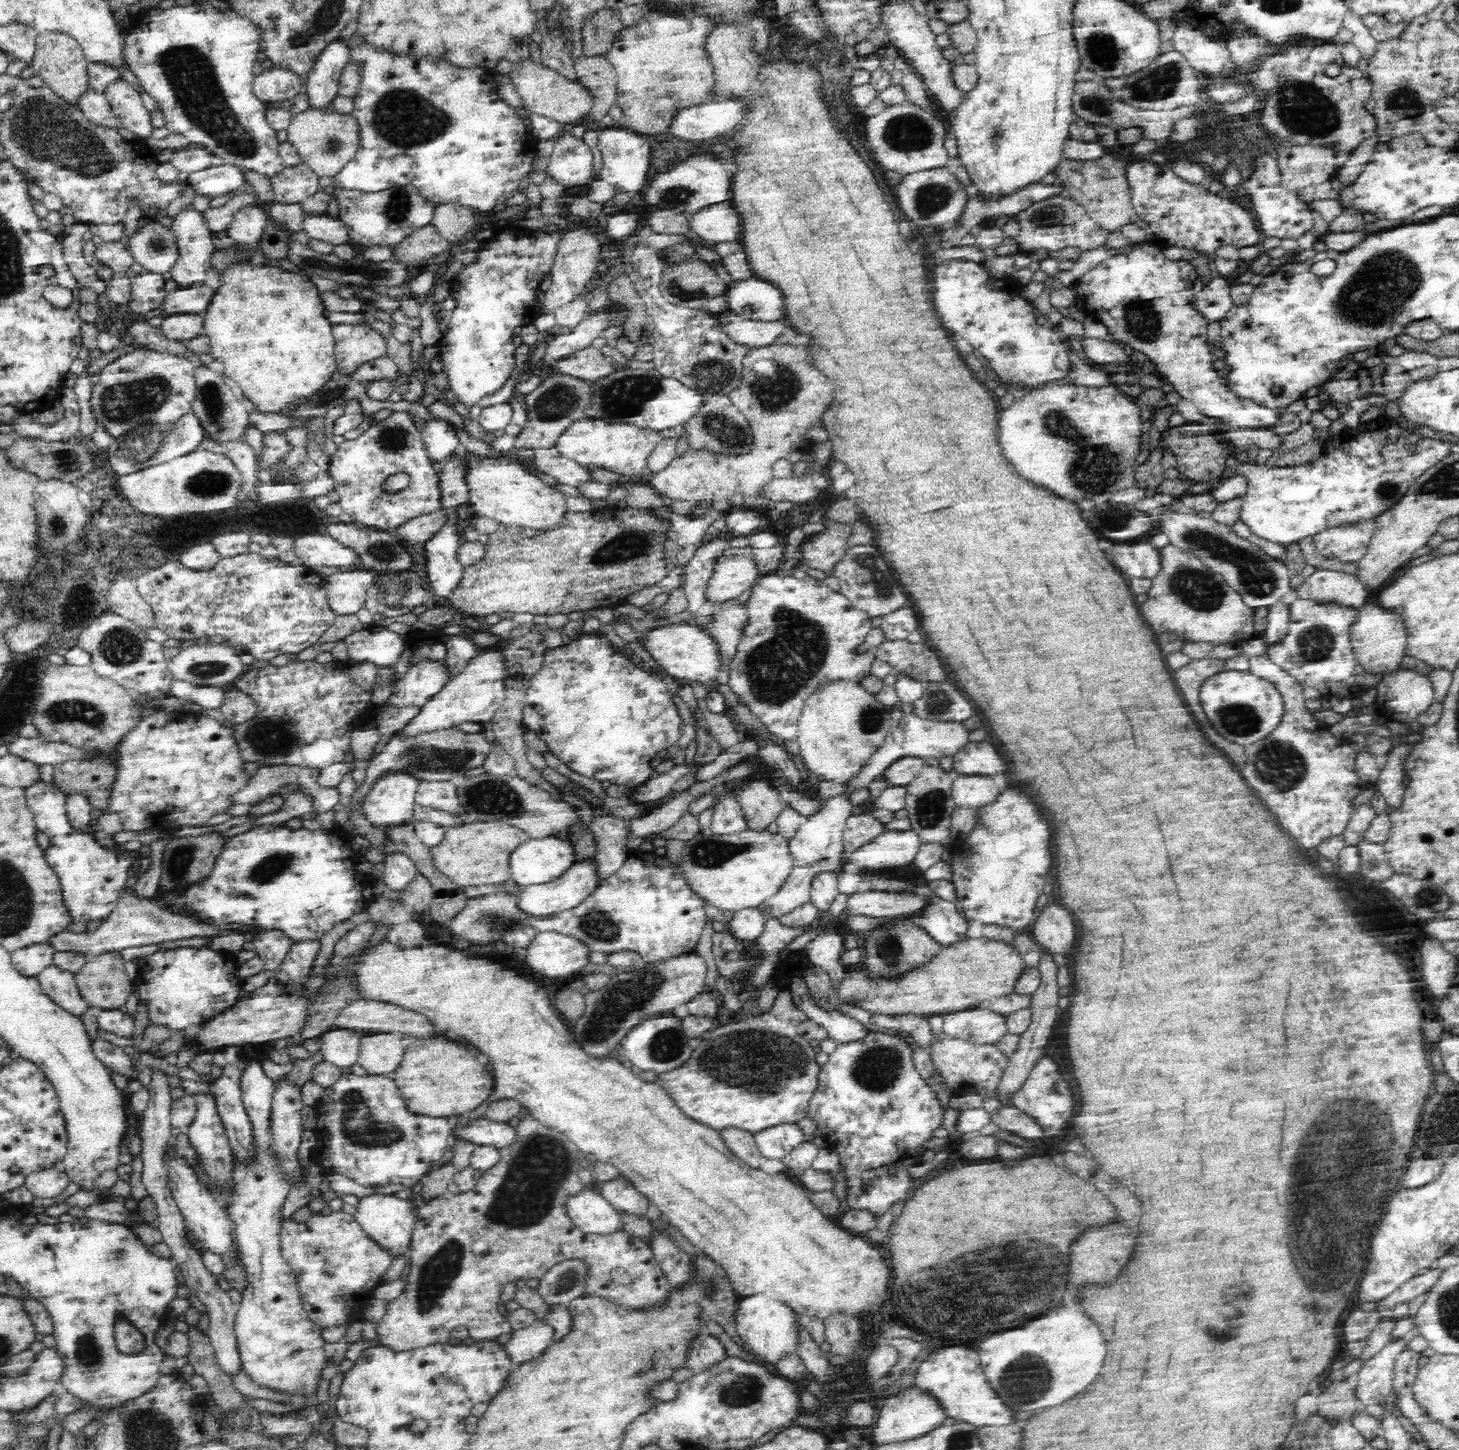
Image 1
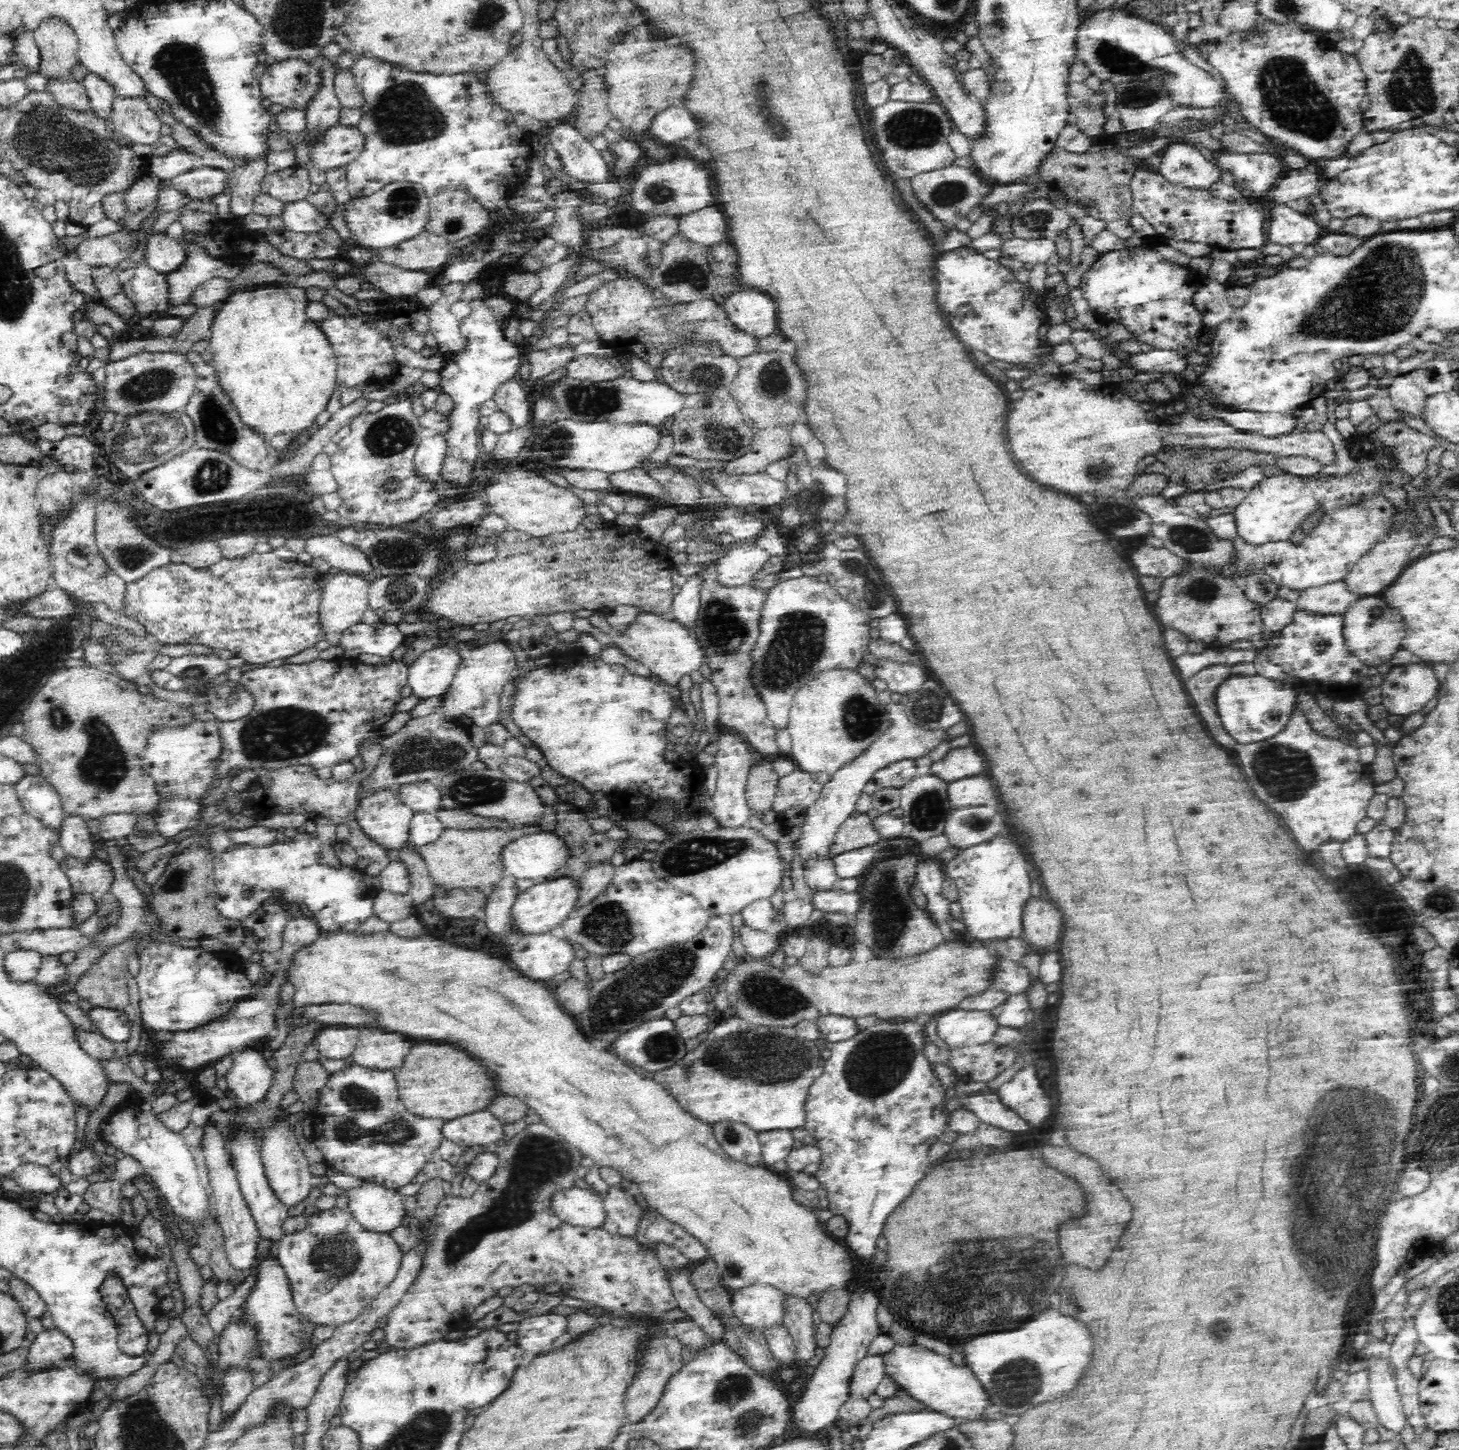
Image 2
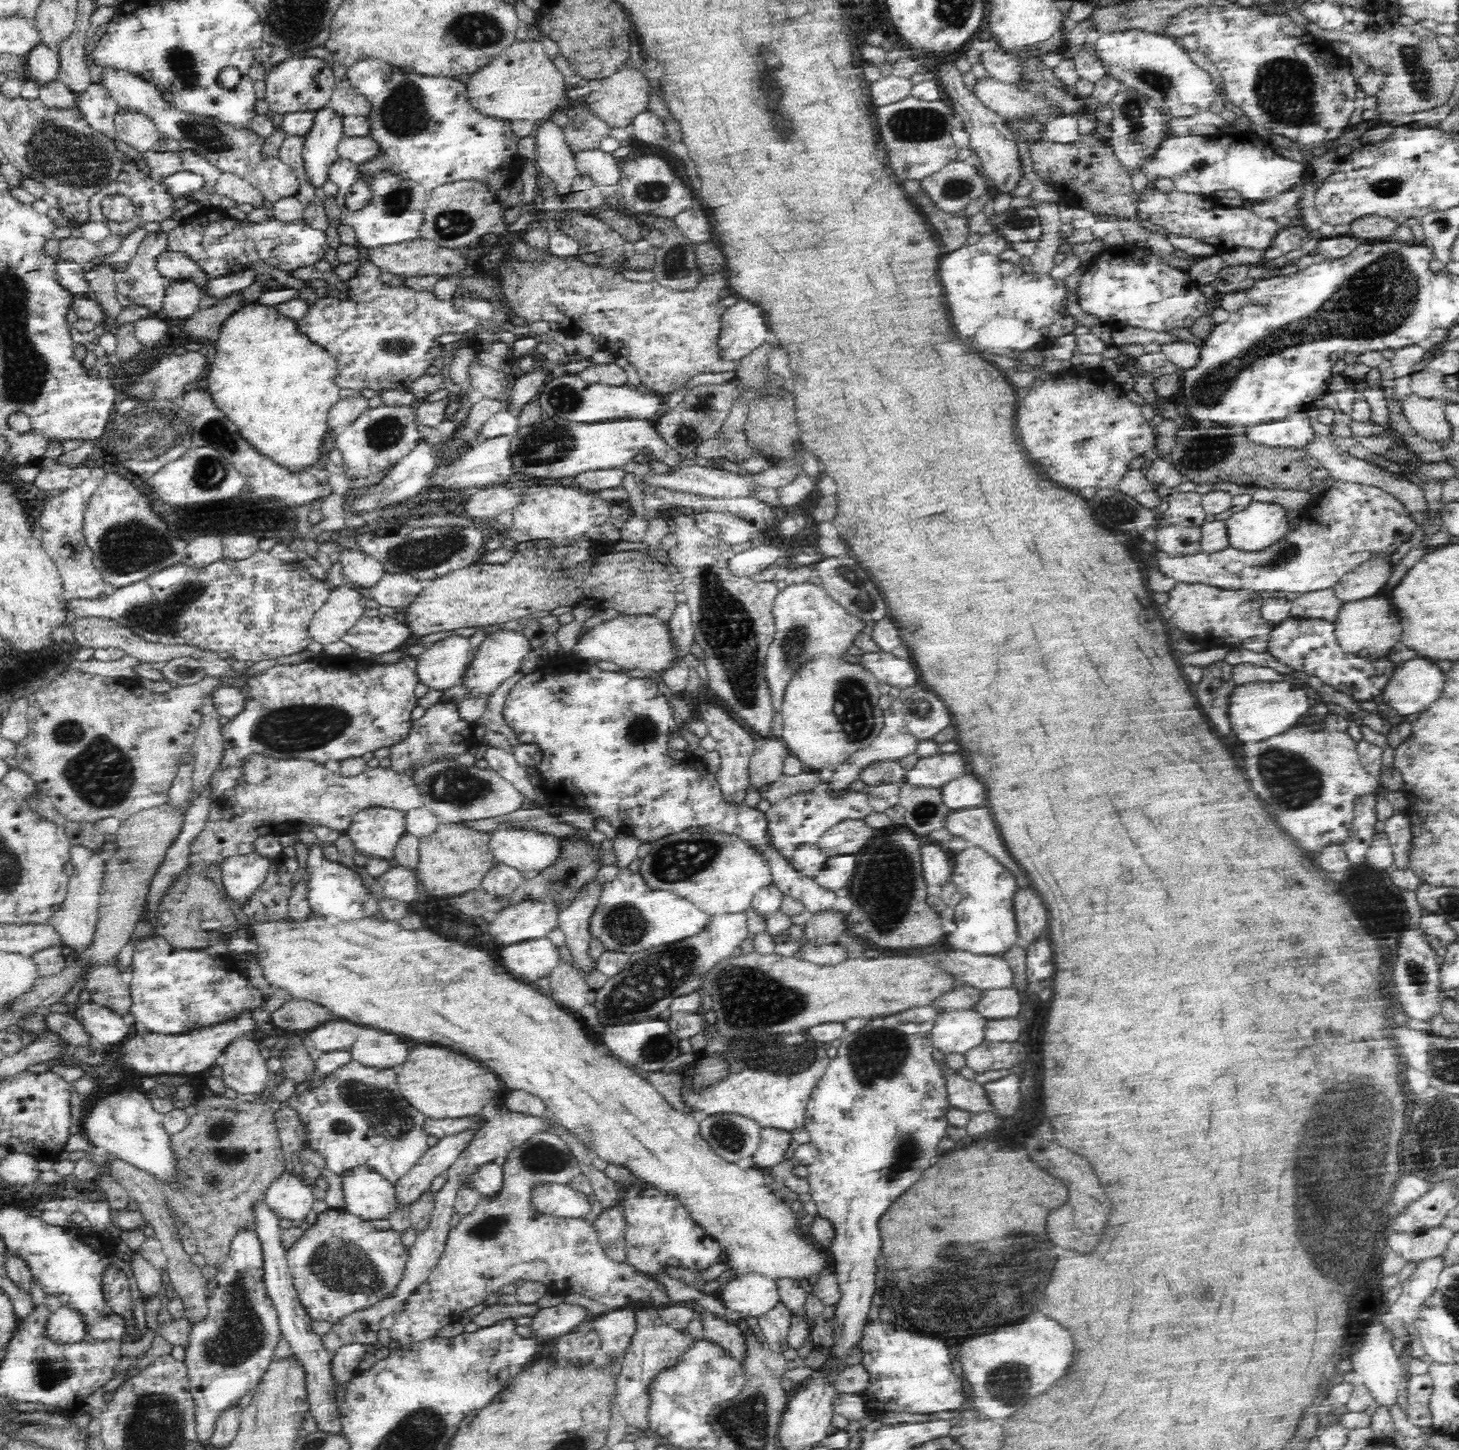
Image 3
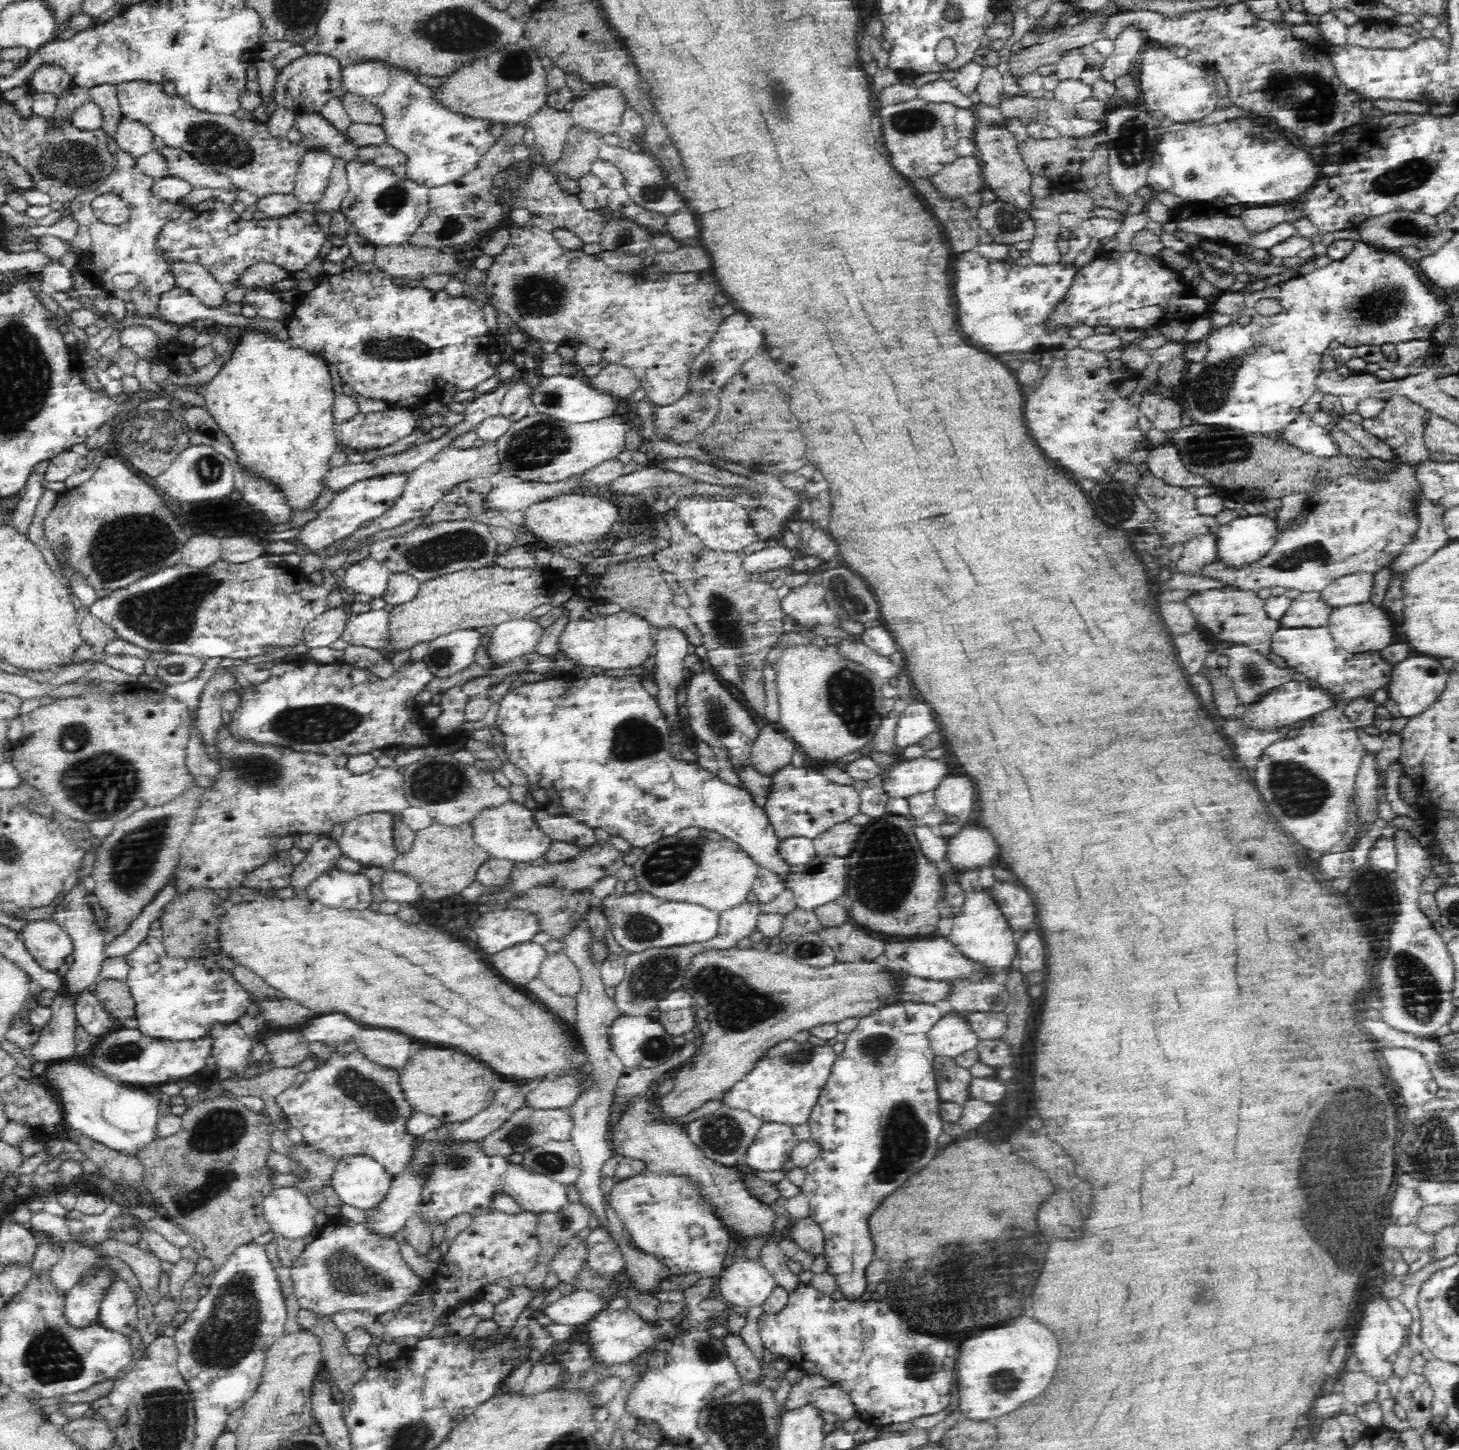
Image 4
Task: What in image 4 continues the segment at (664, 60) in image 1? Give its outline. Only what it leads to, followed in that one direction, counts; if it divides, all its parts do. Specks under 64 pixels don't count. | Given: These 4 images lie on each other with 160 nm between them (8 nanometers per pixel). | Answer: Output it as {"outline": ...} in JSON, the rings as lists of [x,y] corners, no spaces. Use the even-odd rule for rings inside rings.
{"outline":[[[606,86],[592,89],[575,99],[574,107],[569,111],[570,121],[572,126],[581,128],[583,131],[595,132],[603,138],[620,130],[621,116],[626,106],[628,103],[617,88]]]}

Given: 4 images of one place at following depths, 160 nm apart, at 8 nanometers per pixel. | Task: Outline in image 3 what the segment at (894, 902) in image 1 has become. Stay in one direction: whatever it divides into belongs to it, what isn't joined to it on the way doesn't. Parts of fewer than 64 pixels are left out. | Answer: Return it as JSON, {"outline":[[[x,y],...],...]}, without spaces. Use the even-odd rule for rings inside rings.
{"outline":[[[590,664],[582,665],[581,670],[574,672],[560,672],[556,670],[552,674],[552,670],[548,672],[536,672],[534,674],[524,675],[516,685],[511,689],[509,696],[506,698],[506,702],[503,709],[504,720],[506,724],[514,732],[514,736],[518,738],[519,744],[536,744],[542,752],[542,762],[536,766],[537,776],[541,778],[543,790],[554,796],[565,796],[565,799],[558,800],[563,806],[570,806],[570,808],[584,808],[590,812],[590,816],[595,818],[602,818],[604,822],[610,822],[612,827],[616,828],[618,833],[624,835],[634,836],[640,844],[648,844],[648,842],[654,842],[665,838],[669,835],[679,834],[685,832],[687,828],[697,827],[705,828],[711,826],[714,831],[720,832],[724,835],[734,835],[738,839],[743,840],[752,847],[761,857],[762,860],[770,868],[770,874],[772,875],[772,883],[774,883],[782,894],[799,900],[808,912],[818,912],[819,910],[826,910],[834,908],[834,903],[838,897],[832,891],[822,890],[812,880],[812,877],[804,875],[804,873],[796,870],[792,864],[788,863],[786,856],[782,855],[780,849],[770,844],[770,838],[768,838],[768,820],[766,819],[766,813],[757,808],[752,808],[745,803],[738,803],[738,801],[726,799],[720,783],[716,780],[716,775],[712,772],[708,772],[706,769],[706,762],[700,757],[692,756],[687,762],[680,763],[674,758],[669,756],[668,741],[671,737],[670,732],[672,728],[678,725],[673,716],[672,708],[670,707],[669,700],[661,693],[661,690],[650,678],[634,678],[626,675],[626,672],[621,670],[616,671],[604,671],[601,670],[598,665]]]}

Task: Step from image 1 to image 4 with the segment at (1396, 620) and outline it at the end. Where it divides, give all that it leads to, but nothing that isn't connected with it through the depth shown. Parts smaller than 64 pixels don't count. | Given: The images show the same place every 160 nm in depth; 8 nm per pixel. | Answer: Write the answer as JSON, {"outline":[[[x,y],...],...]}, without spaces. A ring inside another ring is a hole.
{"outline":[[[1371,601],[1333,607],[1327,627],[1336,646],[1354,654],[1379,651],[1392,644],[1392,621],[1383,606],[1376,606]]]}

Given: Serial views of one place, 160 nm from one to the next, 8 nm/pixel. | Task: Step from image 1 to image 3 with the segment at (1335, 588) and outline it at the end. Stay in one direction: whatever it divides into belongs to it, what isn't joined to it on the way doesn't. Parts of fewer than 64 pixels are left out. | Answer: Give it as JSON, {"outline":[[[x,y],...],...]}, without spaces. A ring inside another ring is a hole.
{"outline":[[[1333,588],[1307,592],[1292,601],[1291,618],[1298,620],[1326,620],[1333,622],[1343,605]]]}

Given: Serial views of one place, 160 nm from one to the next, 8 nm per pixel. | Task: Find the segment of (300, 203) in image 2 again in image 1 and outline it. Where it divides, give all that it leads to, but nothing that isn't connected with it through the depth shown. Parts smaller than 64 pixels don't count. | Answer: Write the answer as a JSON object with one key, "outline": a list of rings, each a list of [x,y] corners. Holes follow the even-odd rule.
{"outline":[[[303,212],[300,229],[304,230],[310,239],[324,240],[332,245],[351,243],[346,225],[339,219],[331,218],[328,214],[317,216]]]}

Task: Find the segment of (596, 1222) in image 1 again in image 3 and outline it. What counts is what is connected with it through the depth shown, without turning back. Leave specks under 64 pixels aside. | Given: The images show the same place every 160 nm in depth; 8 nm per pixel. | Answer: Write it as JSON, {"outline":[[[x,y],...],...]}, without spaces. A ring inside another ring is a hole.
{"outline":[[[545,1181],[530,1186],[530,1205],[536,1215],[583,1221],[592,1210],[587,1196],[574,1185]]]}

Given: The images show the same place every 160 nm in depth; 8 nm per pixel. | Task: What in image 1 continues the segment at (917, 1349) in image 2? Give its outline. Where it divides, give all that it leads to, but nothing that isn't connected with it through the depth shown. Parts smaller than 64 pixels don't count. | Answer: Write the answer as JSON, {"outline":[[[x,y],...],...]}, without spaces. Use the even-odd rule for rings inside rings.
{"outline":[[[950,1346],[931,1351],[917,1368],[914,1386],[936,1399],[947,1418],[977,1427],[1007,1425],[1010,1422],[1012,1411],[989,1385],[976,1350]]]}

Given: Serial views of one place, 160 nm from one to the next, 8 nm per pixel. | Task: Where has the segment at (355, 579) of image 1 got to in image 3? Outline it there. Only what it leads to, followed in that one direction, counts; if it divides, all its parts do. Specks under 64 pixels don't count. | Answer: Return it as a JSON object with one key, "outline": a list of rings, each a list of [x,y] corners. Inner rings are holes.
{"outline":[[[344,583],[333,588],[326,604],[310,620],[310,638],[322,644],[322,648],[341,640],[358,617],[362,616],[366,599],[366,596],[350,584]]]}

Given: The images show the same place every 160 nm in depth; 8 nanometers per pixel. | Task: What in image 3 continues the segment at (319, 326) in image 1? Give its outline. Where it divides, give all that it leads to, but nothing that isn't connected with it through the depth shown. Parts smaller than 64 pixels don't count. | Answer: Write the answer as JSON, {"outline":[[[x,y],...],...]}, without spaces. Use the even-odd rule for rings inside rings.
{"outline":[[[257,302],[242,305],[220,332],[208,372],[208,392],[214,408],[239,430],[259,455],[288,472],[311,471],[324,454],[330,407],[338,402],[337,363],[322,348],[297,331],[294,320],[277,313],[275,306]]]}

